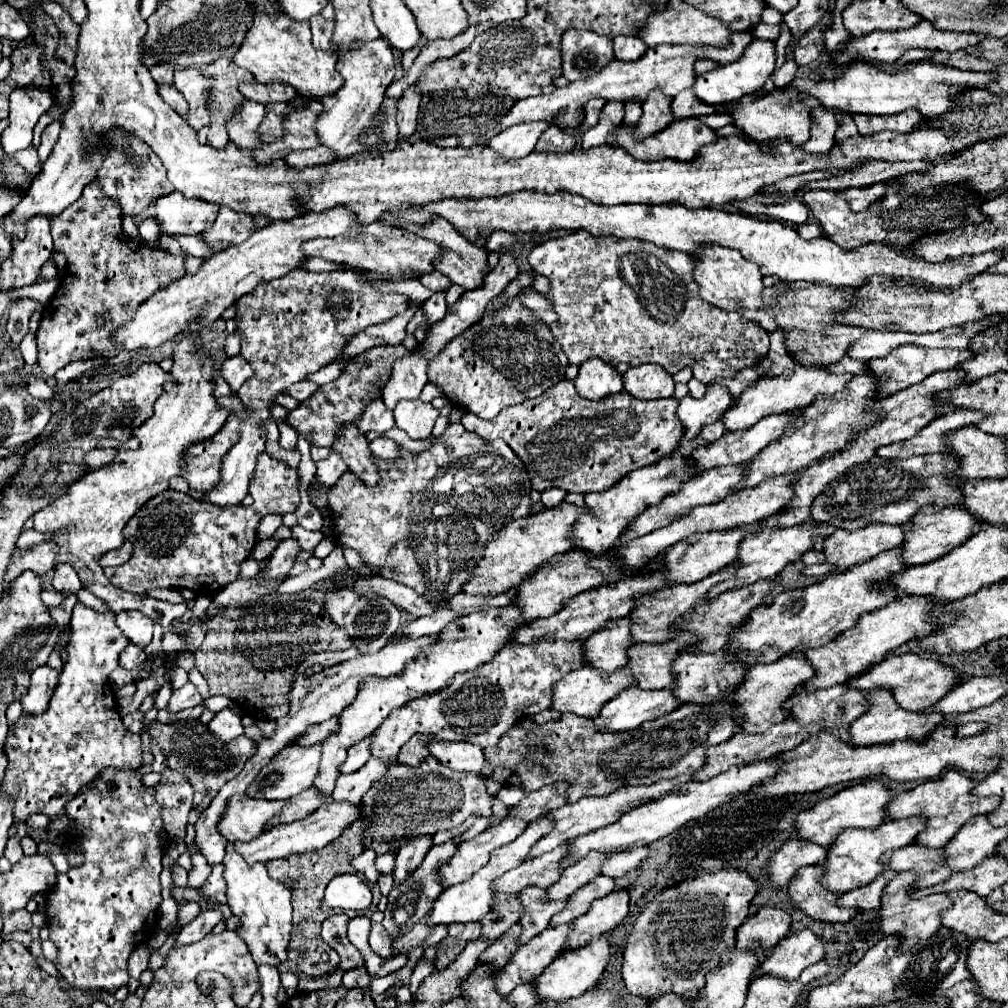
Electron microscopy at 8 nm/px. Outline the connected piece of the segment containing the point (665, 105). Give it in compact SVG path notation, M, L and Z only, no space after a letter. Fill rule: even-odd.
M653 91L653 95L649 95L649 99L643 103L643 115L633 127L633 137L645 139L669 127L673 123L669 103L671 103L671 97L665 97L659 91Z

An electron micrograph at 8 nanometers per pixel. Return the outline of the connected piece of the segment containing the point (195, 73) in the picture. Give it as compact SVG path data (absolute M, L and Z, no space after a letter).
M197 67L177 69L175 71L175 87L183 93L189 103L189 119L187 123L197 131L209 123L209 93L211 93L211 77L203 75Z

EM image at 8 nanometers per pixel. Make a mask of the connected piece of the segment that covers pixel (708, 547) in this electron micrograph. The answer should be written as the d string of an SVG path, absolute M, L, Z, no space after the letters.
M741 527L689 535L689 539L673 545L665 553L665 569L669 571L669 579L673 579L673 583L693 583L693 581L705 579L709 573L715 573L715 571L735 563L737 555L739 555L739 543L745 535L747 535L747 531L745 529L741 531Z

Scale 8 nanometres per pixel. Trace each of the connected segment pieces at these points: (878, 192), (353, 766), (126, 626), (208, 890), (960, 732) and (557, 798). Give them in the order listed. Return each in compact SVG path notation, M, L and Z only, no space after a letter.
M875 183L869 189L847 189L845 199L849 199L849 205L853 207L853 211L865 211L865 207L869 207L869 203L881 199L885 195L887 189L883 189L883 183Z
M373 735L365 737L361 743L355 743L349 751L347 751L347 759L341 765L341 773L353 773L357 771L363 763L369 761L371 757L371 743L373 743Z
M141 611L117 613L117 627L121 627L137 647L147 647L153 639L153 621Z
M217 863L209 875L209 879L205 881L205 885L201 887L201 893L205 897L211 897L215 901L221 901L225 903L225 879L223 879L223 863Z
M965 723L965 725L957 725L955 727L955 737L971 737L971 735L979 735L985 729L985 723Z
M551 783L551 785L545 785L545 787L537 789L537 791L531 791L517 805L517 815L525 821L533 821L547 811L565 805L567 789L569 789L569 783Z

